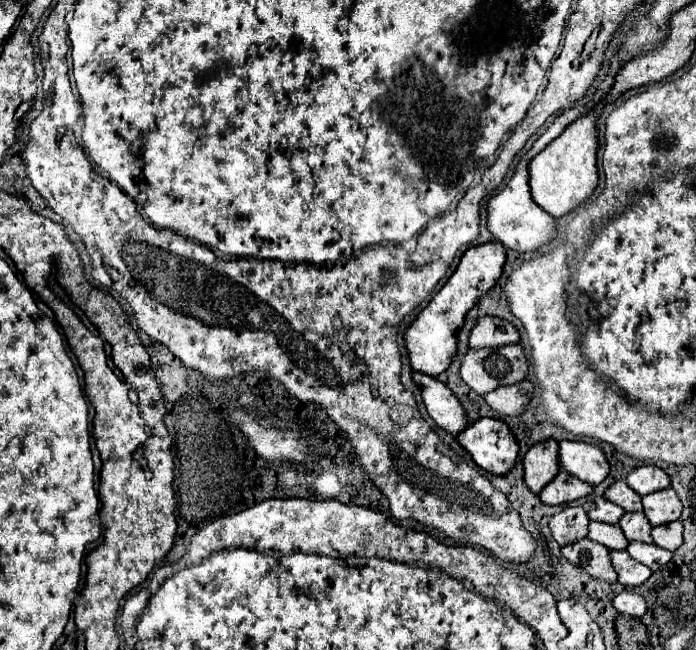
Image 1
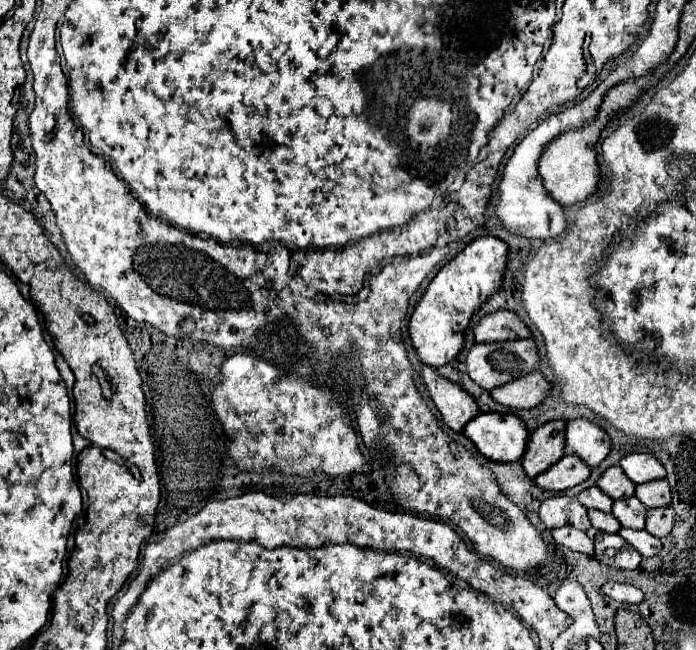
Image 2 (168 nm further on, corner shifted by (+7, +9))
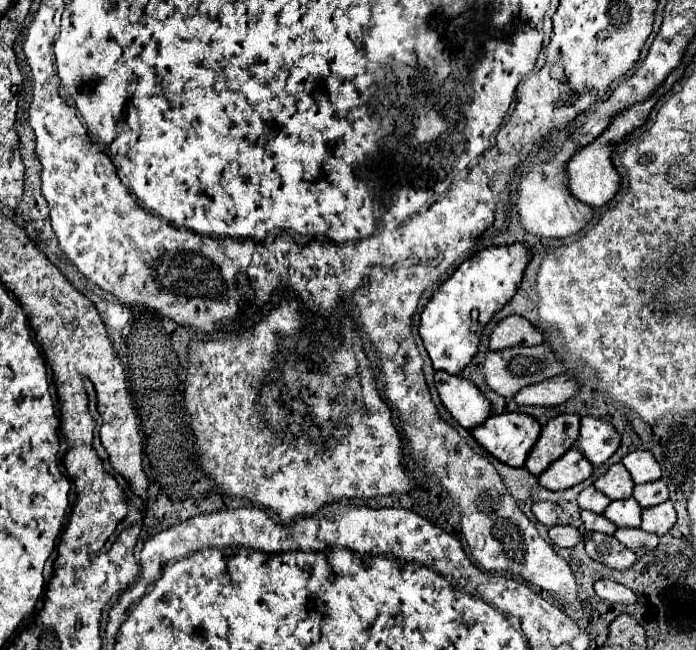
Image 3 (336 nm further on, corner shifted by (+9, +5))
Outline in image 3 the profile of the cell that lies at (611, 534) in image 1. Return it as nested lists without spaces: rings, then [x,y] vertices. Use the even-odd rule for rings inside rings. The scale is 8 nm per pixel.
[[[581,511],[581,521],[583,521],[583,525],[585,525],[587,531],[599,531],[599,533],[607,533],[607,535],[613,535],[617,531],[617,525],[611,523],[609,519],[605,519],[599,513]]]

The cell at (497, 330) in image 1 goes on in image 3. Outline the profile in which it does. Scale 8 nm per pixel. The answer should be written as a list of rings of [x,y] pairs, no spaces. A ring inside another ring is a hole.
[[[509,315],[497,323],[489,335],[489,349],[509,349],[517,345],[541,345],[543,335],[521,315]]]

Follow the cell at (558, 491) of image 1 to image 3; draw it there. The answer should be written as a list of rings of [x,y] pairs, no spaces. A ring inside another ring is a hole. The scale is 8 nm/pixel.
[[[571,447],[561,459],[551,463],[551,467],[543,475],[539,475],[539,485],[549,491],[563,491],[585,481],[591,473],[593,465],[577,447]]]

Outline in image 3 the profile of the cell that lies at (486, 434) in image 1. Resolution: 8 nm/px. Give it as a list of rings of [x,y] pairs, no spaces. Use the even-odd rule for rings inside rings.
[[[523,413],[491,415],[485,423],[471,429],[473,439],[511,467],[523,467],[525,459],[539,437],[539,423]]]

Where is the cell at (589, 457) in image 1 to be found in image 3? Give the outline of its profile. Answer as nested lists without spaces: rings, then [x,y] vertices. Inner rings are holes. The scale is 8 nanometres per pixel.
[[[595,417],[581,419],[577,447],[591,465],[603,465],[617,451],[619,443],[621,437],[609,423]]]

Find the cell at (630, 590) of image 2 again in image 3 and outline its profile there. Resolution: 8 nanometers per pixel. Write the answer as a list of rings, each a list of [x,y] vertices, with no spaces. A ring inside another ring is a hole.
[[[601,579],[601,581],[595,583],[595,593],[597,593],[601,599],[611,601],[611,603],[631,605],[631,603],[637,601],[637,595],[635,595],[631,589],[619,585],[619,583],[615,583],[615,581],[607,581],[607,579]]]

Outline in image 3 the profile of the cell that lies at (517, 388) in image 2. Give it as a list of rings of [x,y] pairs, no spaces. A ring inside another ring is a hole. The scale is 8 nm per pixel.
[[[557,375],[557,377],[545,379],[541,383],[527,385],[513,399],[519,405],[543,405],[543,407],[551,407],[551,405],[565,403],[575,393],[577,393],[575,379],[569,377],[569,375]]]

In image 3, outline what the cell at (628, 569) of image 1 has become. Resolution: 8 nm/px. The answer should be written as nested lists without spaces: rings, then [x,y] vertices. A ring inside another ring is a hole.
[[[589,533],[585,535],[587,555],[611,569],[627,569],[635,563],[635,553],[619,543],[613,535]]]

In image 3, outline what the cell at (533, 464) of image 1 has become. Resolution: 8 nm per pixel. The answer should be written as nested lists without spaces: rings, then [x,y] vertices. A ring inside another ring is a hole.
[[[559,415],[551,419],[529,453],[525,467],[539,477],[553,461],[563,457],[579,437],[579,415]]]

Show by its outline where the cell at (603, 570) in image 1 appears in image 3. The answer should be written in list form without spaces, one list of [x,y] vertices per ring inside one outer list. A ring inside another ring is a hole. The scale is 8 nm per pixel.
[[[557,525],[549,529],[549,537],[557,547],[575,547],[581,541],[581,533],[571,525]]]

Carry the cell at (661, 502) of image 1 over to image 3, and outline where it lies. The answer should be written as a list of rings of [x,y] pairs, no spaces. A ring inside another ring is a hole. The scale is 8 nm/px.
[[[659,479],[659,481],[653,481],[653,483],[635,485],[633,497],[637,499],[637,503],[641,507],[655,507],[655,505],[669,499],[669,491],[667,491],[667,485],[663,483],[663,479]]]

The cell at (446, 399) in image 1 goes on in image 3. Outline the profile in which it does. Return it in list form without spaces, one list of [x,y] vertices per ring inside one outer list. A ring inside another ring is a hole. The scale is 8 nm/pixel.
[[[435,371],[435,389],[445,409],[461,427],[473,429],[489,417],[491,403],[469,379]]]

